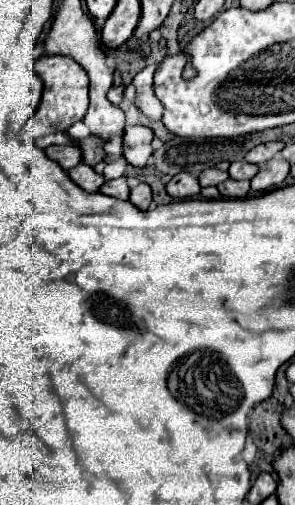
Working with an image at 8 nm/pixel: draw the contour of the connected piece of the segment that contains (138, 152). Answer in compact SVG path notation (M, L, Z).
M126 126L124 128L124 158L136 168L144 168L152 156L150 140L154 138L152 130L146 126Z

